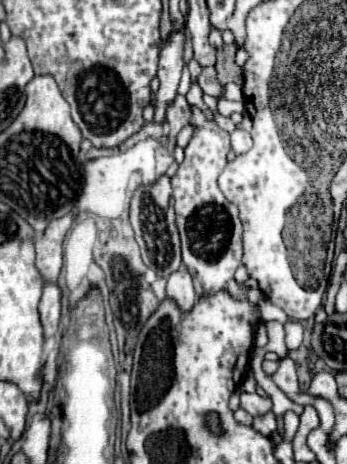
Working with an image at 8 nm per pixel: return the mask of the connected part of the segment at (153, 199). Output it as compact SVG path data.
M163 174L151 186L139 186L131 198L131 226L135 230L135 240L141 248L143 262L157 270L159 276L167 278L171 272L181 268L181 244L175 226L175 210L171 206L171 180Z

